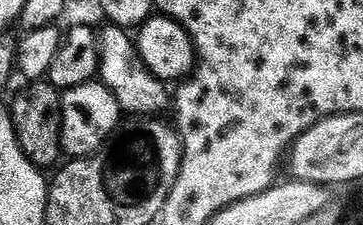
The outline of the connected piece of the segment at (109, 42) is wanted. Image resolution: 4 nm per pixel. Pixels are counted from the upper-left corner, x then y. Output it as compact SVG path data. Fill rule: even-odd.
M104 26L104 31L98 32L99 45L99 71L98 78L113 93L113 97L119 103L120 112L131 115L159 115L169 107L169 91L163 80L153 74L145 65L145 61L139 55L139 49L134 38L131 39L126 30L122 27Z

